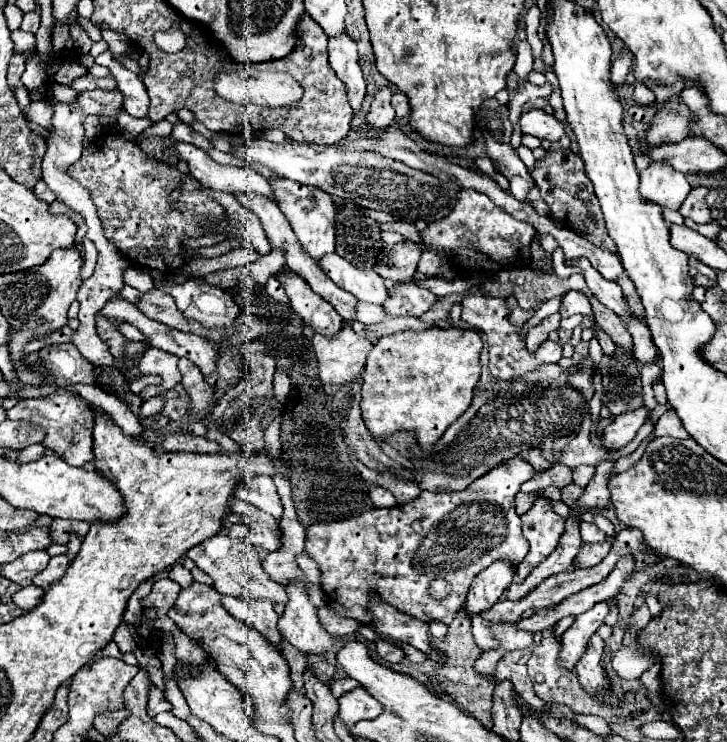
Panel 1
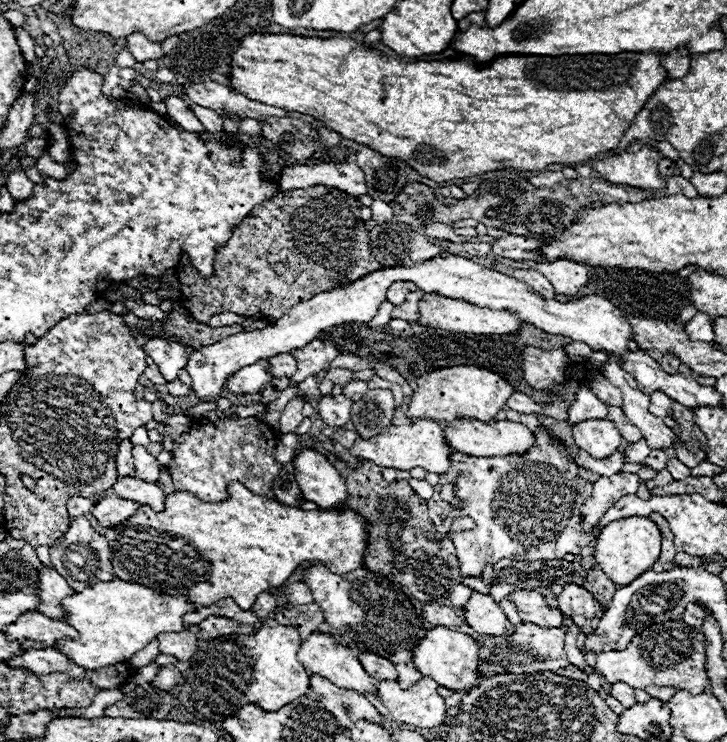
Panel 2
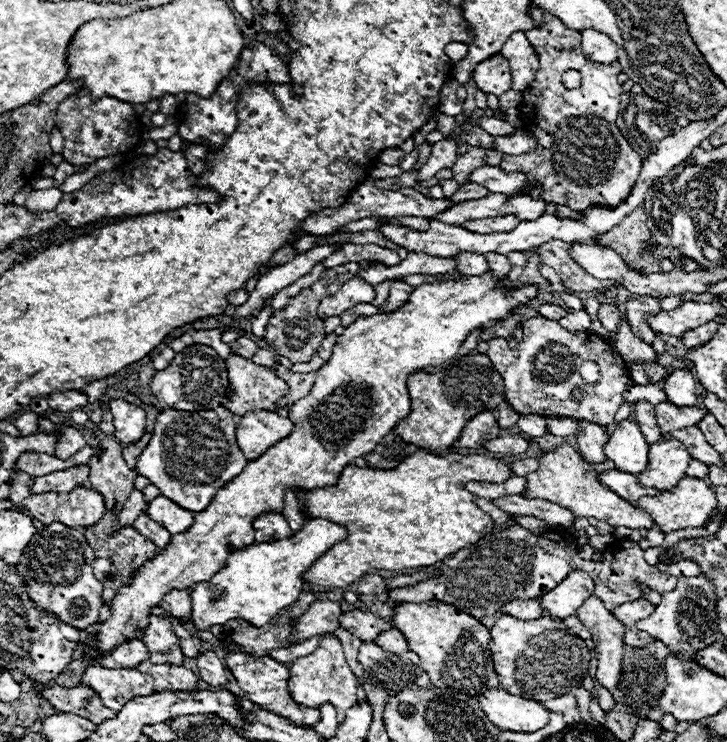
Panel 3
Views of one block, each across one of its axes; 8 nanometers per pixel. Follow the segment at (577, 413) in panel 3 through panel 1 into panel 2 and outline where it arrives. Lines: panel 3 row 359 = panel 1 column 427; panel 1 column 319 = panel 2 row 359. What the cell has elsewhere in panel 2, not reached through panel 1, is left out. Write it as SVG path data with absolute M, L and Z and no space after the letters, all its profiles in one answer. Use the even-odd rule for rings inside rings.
M524 348L522 350L522 360L524 360L524 380L534 388L534 390L546 390L556 384L564 382L564 376L568 374L570 366L564 362L566 352L564 348L544 352L540 348Z

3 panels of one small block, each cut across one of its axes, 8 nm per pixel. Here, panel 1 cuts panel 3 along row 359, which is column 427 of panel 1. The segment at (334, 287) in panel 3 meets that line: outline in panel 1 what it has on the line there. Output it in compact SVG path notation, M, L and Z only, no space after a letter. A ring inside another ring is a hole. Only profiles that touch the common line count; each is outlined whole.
M410 280L390 288L390 298L384 302L384 308L390 316L422 316L438 300L440 298L420 286L418 280Z

